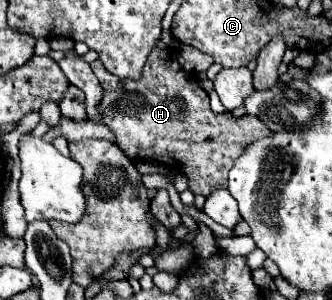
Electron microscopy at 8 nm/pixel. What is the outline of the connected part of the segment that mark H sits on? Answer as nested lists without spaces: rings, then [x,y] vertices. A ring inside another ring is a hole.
[[[154,47],[152,53],[148,55],[142,77],[136,83],[110,75],[108,71],[104,71],[104,65],[98,59],[92,63],[92,71],[94,71],[94,75],[98,77],[98,81],[104,87],[104,97],[100,101],[100,111],[104,113],[102,121],[116,135],[120,149],[134,161],[152,161],[152,159],[156,159],[158,163],[162,163],[166,167],[182,171],[188,177],[188,189],[194,195],[208,197],[214,189],[226,187],[228,171],[234,167],[234,163],[242,155],[244,147],[248,147],[248,143],[254,143],[256,139],[270,133],[270,129],[254,115],[244,115],[244,117],[236,119],[228,111],[226,113],[214,113],[210,109],[208,93],[200,87],[196,75],[186,73],[178,65],[176,53],[172,53],[170,49]]]

